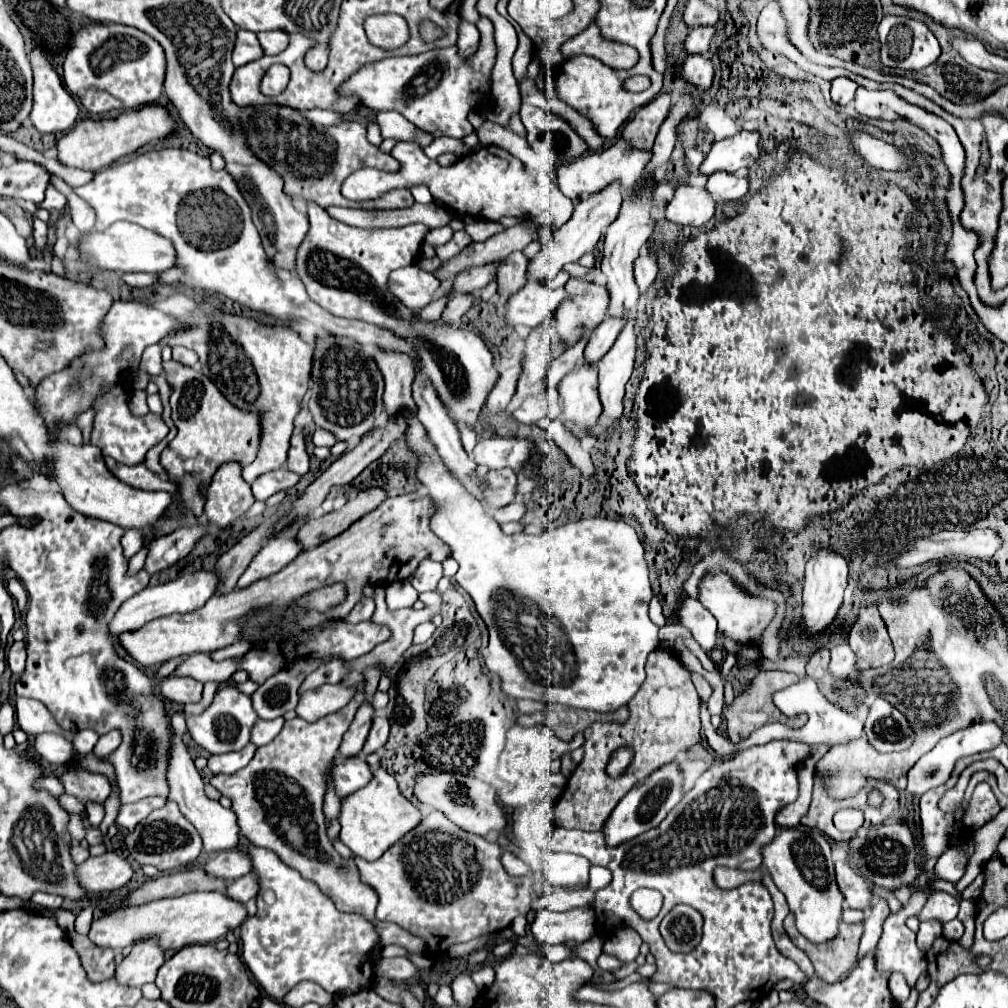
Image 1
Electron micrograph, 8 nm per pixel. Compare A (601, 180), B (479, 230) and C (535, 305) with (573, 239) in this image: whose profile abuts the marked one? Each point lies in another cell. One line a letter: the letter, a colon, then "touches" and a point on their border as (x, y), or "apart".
A: touches (600, 189)
B: apart
C: touches (535, 279)

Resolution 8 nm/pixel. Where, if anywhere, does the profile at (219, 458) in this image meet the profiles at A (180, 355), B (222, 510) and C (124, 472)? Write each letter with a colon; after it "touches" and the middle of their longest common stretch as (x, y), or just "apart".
A: touches (183, 363)
B: touches (211, 479)
C: touches (176, 483)

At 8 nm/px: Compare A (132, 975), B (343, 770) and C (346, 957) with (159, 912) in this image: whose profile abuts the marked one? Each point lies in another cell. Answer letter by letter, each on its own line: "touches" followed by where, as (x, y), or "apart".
A: touches (148, 938)
B: apart
C: touches (243, 923)

